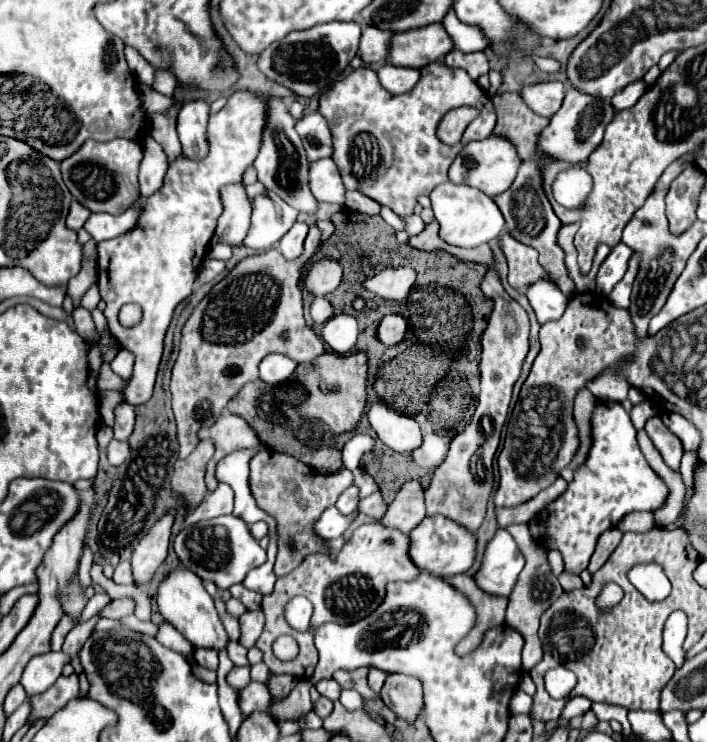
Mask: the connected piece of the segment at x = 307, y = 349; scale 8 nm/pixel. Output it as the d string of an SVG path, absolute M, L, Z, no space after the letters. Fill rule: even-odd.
M311 225L301 257L293 261L281 259L281 253L277 249L269 249L265 253L241 259L229 271L229 275L213 285L211 291L199 301L185 327L181 329L179 357L171 371L171 395L177 421L179 459L185 459L197 447L199 437L213 439L215 455L209 461L205 477L209 489L217 487L217 479L213 473L217 461L237 449L259 445L257 433L245 423L245 419L221 411L247 381L255 381L259 377L257 369L261 359L269 353L283 353L297 363L311 363L325 353L323 341L313 333L311 327L305 325L299 285L301 271L317 249L319 227ZM281 333L287 333L287 339L281 339ZM201 425L211 427L201 429Z

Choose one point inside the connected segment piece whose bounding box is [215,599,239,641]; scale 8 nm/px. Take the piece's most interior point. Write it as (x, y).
(231, 623)

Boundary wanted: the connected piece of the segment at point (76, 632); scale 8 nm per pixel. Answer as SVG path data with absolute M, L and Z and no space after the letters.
M93 617L93 619L89 619L89 621L83 621L81 625L73 627L73 629L69 631L69 635L65 637L63 651L73 657L73 663L71 663L71 665L77 665L77 663L79 663L77 653L79 653L79 649L83 647L83 643L87 641L87 637L91 635L91 629L93 629L93 625L95 625L97 621L99 621L99 617Z

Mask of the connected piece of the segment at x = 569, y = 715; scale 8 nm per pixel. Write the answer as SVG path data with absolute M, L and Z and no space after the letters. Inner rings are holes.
M575 695L575 697L569 697L569 701L565 703L563 711L561 711L561 717L563 719L573 719L581 713L587 713L591 709L591 703L587 697L581 697L581 695Z

